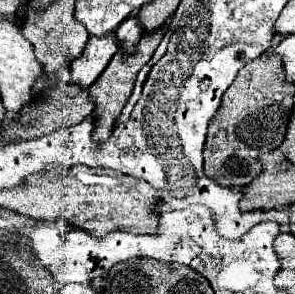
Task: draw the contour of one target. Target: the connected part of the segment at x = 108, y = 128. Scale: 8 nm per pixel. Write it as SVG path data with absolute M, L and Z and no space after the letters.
M158 28L156 32L148 32L148 34L142 34L142 40L138 42L138 50L130 56L124 56L122 52L118 52L110 64L106 66L106 70L100 74L100 78L96 80L94 86L90 86L90 100L94 100L94 122L96 122L96 128L92 132L92 140L98 144L102 140L106 140L116 124L116 118L120 116L130 92L132 92L132 86L134 86L134 80L140 72L140 68L152 58L154 50L158 48L162 36L164 36L164 28Z

